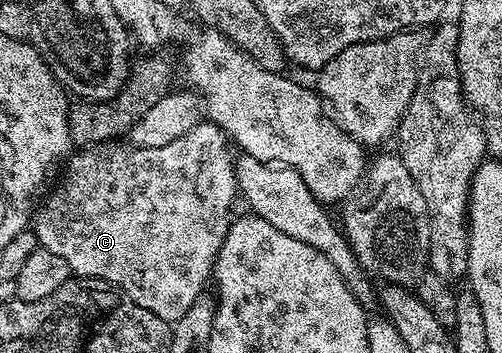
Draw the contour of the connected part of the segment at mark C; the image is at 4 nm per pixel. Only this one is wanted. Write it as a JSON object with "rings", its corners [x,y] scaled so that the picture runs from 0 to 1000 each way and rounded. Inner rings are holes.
{"rings":[[[416,340],[396,343],[392,357],[367,374],[367,385],[351,385],[343,408],[325,408],[319,419],[279,414],[261,419],[251,408],[235,411],[243,408],[193,408],[141,433],[120,493],[124,518],[116,530],[110,524],[70,592],[64,609],[64,649],[68,666],[76,671],[78,697],[96,703],[96,714],[112,714],[112,725],[135,737],[141,779],[157,788],[197,788],[209,799],[221,799],[245,833],[253,833],[265,856],[279,861],[279,873],[295,873],[295,884],[311,884],[319,907],[345,918],[351,907],[359,907],[359,895],[367,895],[367,884],[375,884],[375,873],[382,873],[382,861],[390,861],[394,841],[412,819],[410,799],[414,810],[426,773],[426,739],[446,691],[446,669],[462,626],[458,592],[466,584],[466,561],[476,558],[474,501],[466,473],[470,436],[450,377]]]}

